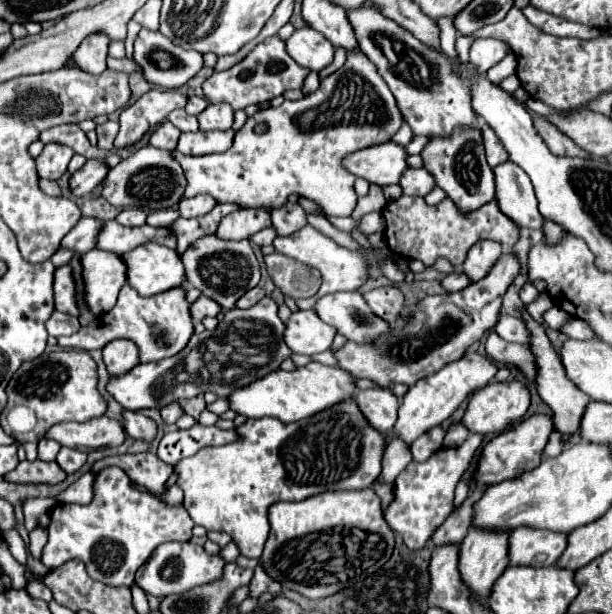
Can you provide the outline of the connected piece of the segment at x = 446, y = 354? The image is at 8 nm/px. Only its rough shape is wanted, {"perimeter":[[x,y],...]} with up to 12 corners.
{"perimeter":[[502,256],[460,292],[422,298],[338,368],[412,386],[462,358],[500,314],[518,270]]}

